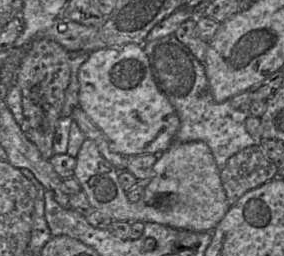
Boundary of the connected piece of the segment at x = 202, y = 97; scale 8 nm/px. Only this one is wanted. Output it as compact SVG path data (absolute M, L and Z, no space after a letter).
M175 35L147 41L142 46L157 88L168 99L179 117L180 126L174 138L175 142L206 143L219 171L225 167L228 159L239 151L260 144L260 140L255 140L246 130L245 121L250 115L249 111L233 108L230 100L217 103L213 99L203 63Z

